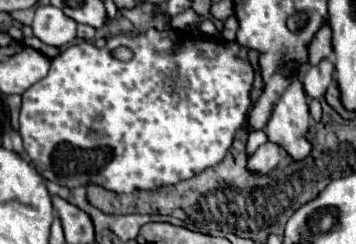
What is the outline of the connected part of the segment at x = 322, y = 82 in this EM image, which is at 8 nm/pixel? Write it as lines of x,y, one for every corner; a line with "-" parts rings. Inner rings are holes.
328,59
320,61
320,65
316,67
310,67
302,77
306,95
312,99
322,99
328,85
332,83
332,73
334,73
334,65

